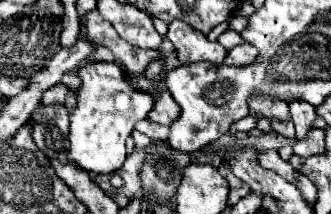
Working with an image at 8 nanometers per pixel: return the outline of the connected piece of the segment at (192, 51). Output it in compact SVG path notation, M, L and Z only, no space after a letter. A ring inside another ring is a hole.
M183 20L169 22L167 38L173 42L181 64L191 62L223 64L223 58L227 54L227 50L219 42L209 42L205 34L195 32L195 28L189 28L189 24L185 24Z

